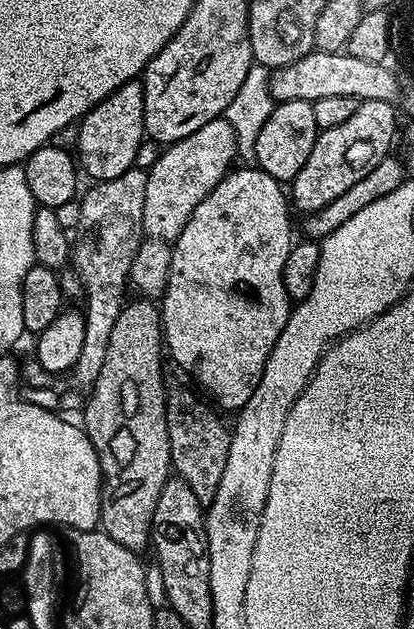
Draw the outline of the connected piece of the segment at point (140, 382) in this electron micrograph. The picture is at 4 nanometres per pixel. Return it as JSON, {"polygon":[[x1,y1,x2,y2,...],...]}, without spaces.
{"polygon":[[136,297,136,300,125,302,124,307,118,313,118,321,114,321,114,329,110,329,110,345,106,345,106,361,102,361,102,373,98,373,98,381,93,385,90,394,87,396,88,404,84,407,84,420,82,426,90,437,90,441,96,450,96,456,100,462,100,474,102,486,100,488,100,522,99,526,118,545,126,545,126,549,137,553,143,552,143,547,149,546,152,538,152,522,154,521,154,509,158,505,158,493,168,483,172,471,172,454,170,453,170,437,168,436,168,399,164,395,164,363,160,358,165,358,166,348,162,338,162,311,151,298]]}

